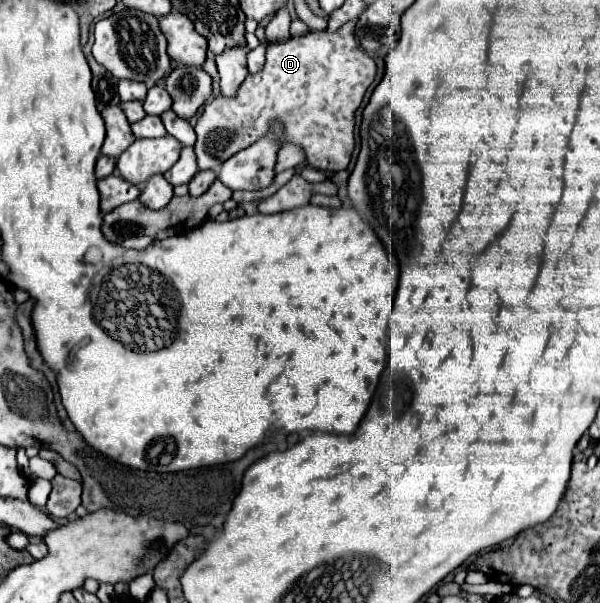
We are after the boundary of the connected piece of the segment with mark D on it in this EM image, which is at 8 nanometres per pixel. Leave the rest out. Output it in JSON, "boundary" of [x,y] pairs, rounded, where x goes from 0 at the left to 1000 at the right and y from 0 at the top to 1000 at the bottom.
{"boundary":[[[583,35],[570,41],[560,55],[553,51],[517,51],[500,61],[483,61],[470,71],[450,71],[443,85],[443,108],[433,121],[413,124],[397,148],[393,161],[360,161],[340,177],[340,187],[330,194],[327,224],[330,234],[323,240],[330,277],[333,280],[363,280],[377,264],[390,254],[410,247],[427,231],[433,231],[457,201],[473,204],[473,234],[493,237],[507,244],[510,267],[533,284],[570,284],[583,270],[583,257],[590,250],[590,184],[600,177],[603,161],[627,124],[627,104],[610,85],[600,85],[587,51],[590,38]]]}

